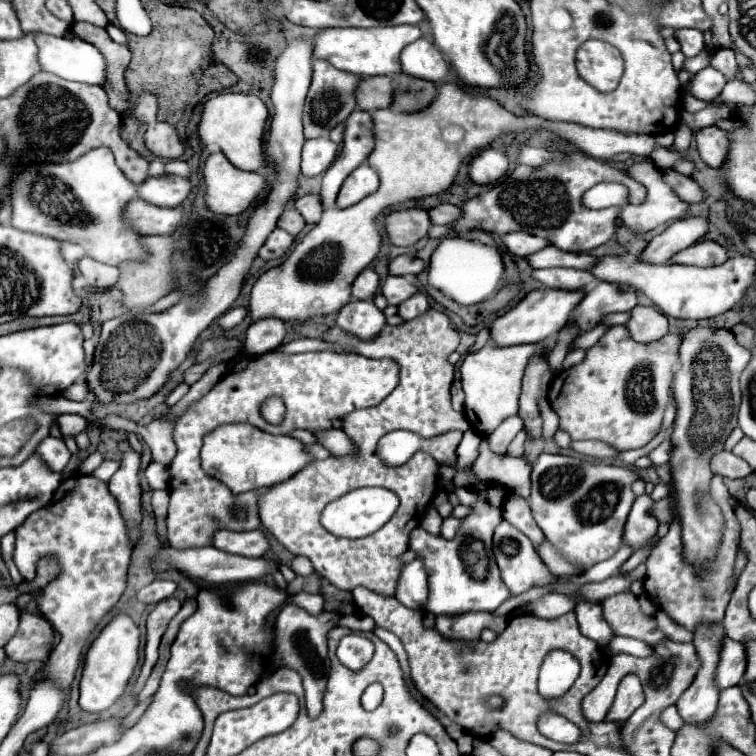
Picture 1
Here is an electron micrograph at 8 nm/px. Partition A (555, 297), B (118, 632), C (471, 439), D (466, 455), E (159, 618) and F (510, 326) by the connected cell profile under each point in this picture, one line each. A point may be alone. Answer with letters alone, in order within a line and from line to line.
A F
B
C D
E

